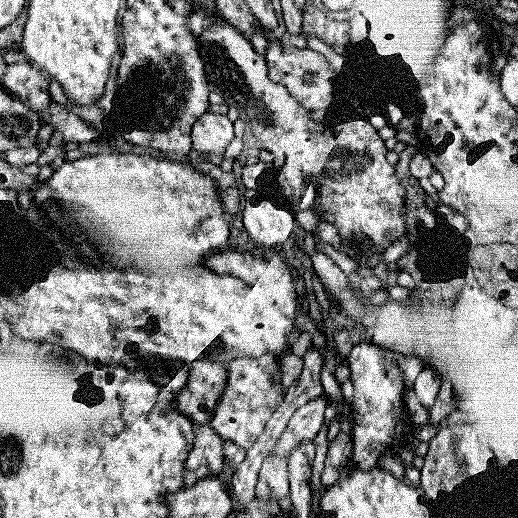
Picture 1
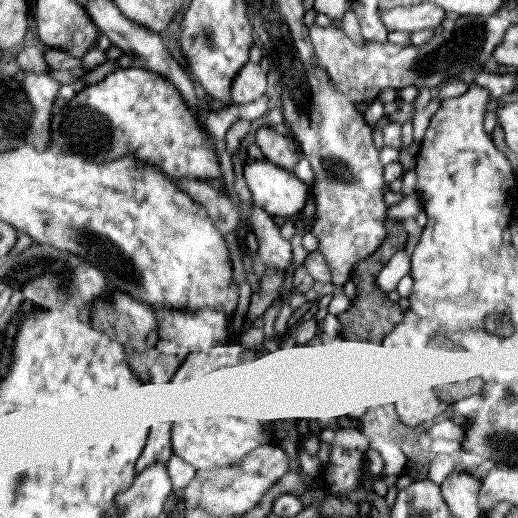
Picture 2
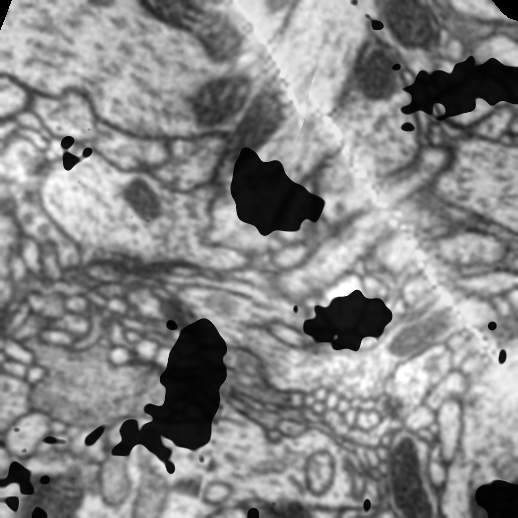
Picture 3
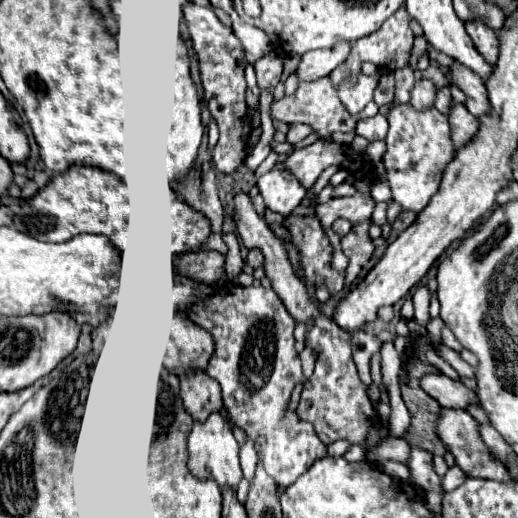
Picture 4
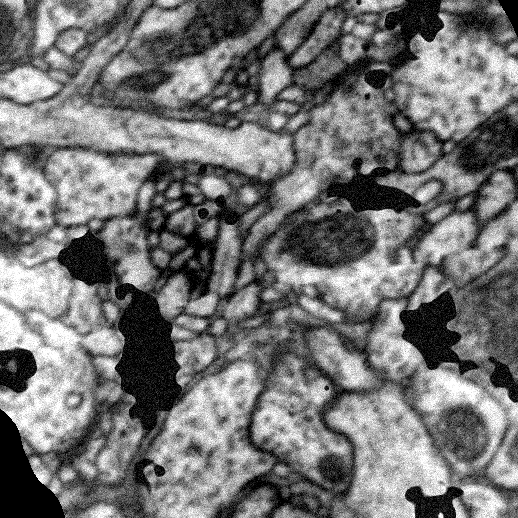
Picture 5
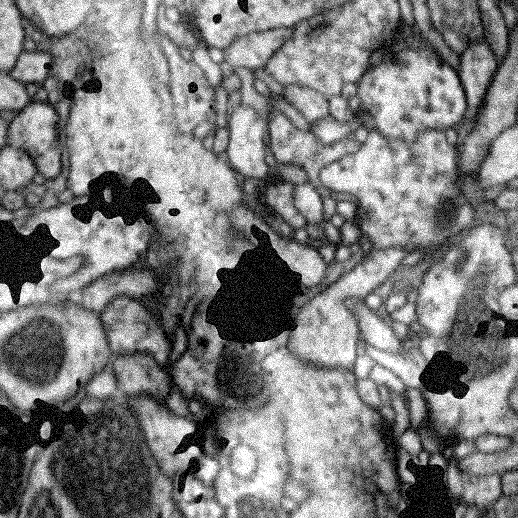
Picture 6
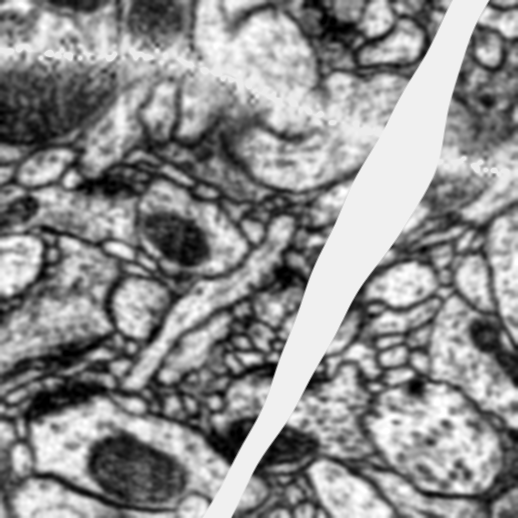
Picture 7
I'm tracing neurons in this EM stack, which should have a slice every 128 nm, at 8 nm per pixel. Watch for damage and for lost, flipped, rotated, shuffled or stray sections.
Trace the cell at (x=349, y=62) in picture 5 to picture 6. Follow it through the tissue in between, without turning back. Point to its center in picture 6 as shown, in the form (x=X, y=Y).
(x=411, y=442)

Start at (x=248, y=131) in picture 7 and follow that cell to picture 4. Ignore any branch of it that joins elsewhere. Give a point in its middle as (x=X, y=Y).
(x=46, y=50)

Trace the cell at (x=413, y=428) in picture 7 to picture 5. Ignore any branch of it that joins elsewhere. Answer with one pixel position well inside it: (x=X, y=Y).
(x=24, y=197)

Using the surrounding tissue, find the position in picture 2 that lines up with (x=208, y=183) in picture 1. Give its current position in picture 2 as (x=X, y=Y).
(x=221, y=121)

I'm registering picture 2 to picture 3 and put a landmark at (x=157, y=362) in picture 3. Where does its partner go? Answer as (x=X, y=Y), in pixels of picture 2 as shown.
(x=339, y=308)

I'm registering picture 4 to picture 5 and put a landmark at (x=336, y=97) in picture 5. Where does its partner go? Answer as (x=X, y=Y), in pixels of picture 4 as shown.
(x=376, y=413)

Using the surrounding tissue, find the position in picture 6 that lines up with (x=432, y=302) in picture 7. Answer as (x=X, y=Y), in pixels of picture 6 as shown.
(x=269, y=95)

